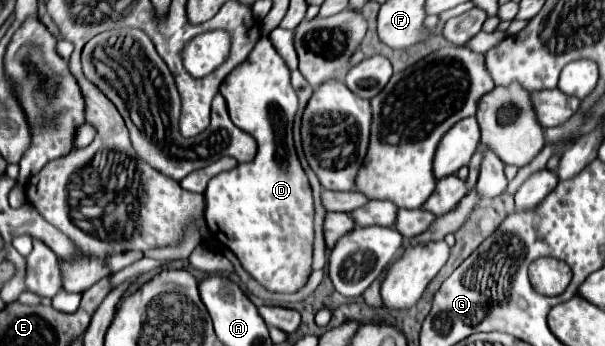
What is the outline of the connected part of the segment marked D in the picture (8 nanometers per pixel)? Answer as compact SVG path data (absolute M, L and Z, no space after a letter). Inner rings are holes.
M266 36L254 46L248 62L242 62L238 70L228 74L220 86L220 94L226 98L232 122L254 136L258 142L258 154L248 164L238 164L230 172L220 172L208 182L204 192L206 224L210 234L228 246L244 270L270 292L298 292L306 286L312 274L312 248L314 248L314 198L308 184L308 176L298 160L292 126L298 110L298 96L290 84L290 68L284 58L276 52Z

